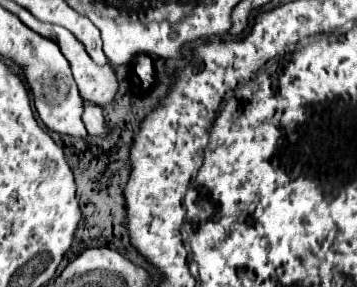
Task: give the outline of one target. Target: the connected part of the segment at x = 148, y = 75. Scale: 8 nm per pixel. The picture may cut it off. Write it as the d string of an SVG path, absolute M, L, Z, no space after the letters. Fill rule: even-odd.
M137 55L137 59L133 59L131 65L137 65L135 73L139 75L141 79L141 89L149 89L153 85L153 65L151 65L151 59L147 55Z

